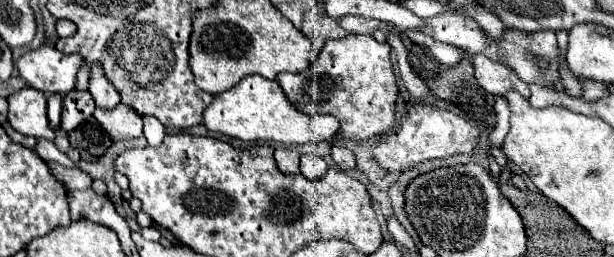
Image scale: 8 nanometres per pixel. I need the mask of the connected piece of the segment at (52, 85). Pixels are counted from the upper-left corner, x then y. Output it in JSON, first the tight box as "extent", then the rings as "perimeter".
{"extent":[16,46,84,94],"perimeter":[[[42,46],[24,54],[16,68],[30,88],[50,94],[68,94],[76,88],[76,74],[82,70],[84,60],[78,54],[62,54],[52,46]]]}

